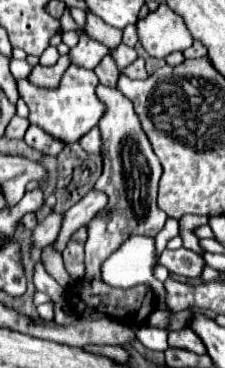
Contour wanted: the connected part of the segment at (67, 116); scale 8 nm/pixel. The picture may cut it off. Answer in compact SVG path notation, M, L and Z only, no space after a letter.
M71 65L65 71L59 87L55 89L33 85L29 79L19 79L19 95L25 99L29 107L29 121L33 125L43 127L43 131L47 131L49 135L55 135L55 139L63 139L65 143L75 143L87 131L91 131L105 113L103 101L95 93L97 85L99 85L99 79L93 71Z

